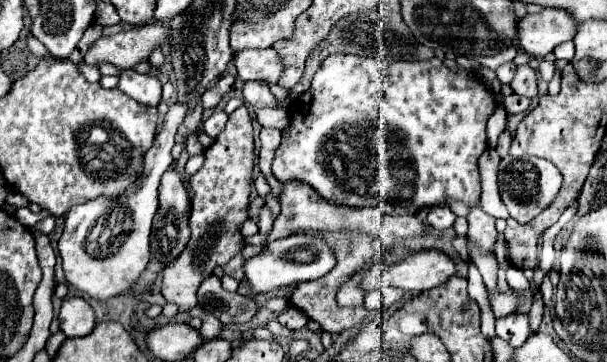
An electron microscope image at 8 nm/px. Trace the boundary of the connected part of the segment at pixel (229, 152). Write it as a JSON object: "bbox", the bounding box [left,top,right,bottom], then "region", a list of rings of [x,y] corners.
{"bbox":[161,106,255,312],"region":[[[239,106],[227,120],[225,130],[215,138],[215,142],[205,148],[203,152],[205,164],[203,168],[189,178],[189,188],[191,188],[191,240],[183,254],[175,258],[165,270],[163,270],[163,284],[161,284],[161,294],[165,296],[167,302],[173,302],[179,306],[181,312],[187,312],[197,304],[197,288],[199,284],[213,274],[215,266],[227,264],[235,254],[239,254],[245,248],[241,224],[249,218],[249,194],[251,194],[251,182],[253,182],[253,164],[255,164],[255,154],[253,154],[253,126],[251,126],[251,116],[245,106]]]}

